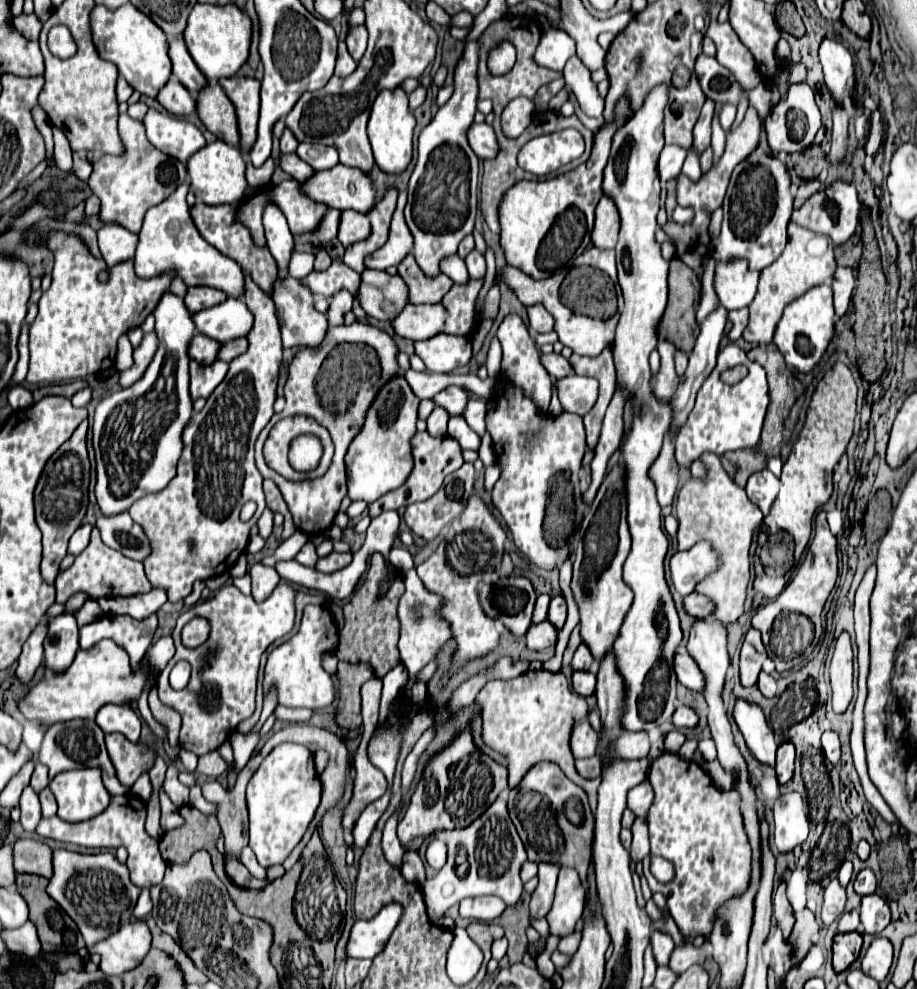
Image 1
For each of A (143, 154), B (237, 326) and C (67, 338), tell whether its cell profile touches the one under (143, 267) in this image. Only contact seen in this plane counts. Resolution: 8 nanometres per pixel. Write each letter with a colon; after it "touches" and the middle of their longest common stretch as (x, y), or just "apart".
A: touches (159, 203)
B: touches (234, 297)
C: touches (137, 275)

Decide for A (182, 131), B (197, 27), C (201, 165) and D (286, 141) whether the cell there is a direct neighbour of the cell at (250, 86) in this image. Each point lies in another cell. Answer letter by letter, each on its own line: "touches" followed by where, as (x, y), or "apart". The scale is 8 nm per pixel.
A: apart
B: touches (226, 77)
C: touches (241, 153)
D: apart

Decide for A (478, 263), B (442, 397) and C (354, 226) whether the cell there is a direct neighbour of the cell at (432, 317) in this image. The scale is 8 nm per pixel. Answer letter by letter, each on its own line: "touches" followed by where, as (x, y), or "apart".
A: apart
B: apart
C: apart

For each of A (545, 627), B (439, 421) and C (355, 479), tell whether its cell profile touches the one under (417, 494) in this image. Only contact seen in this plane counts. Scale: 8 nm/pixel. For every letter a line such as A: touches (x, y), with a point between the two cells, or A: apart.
A: apart
B: touches (433, 436)
C: touches (409, 472)

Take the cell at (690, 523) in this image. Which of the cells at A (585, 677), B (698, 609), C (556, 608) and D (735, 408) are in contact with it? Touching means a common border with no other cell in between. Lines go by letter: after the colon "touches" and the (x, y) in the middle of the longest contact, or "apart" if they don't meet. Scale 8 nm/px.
A: apart
B: touches (708, 601)
C: apart
D: touches (710, 452)

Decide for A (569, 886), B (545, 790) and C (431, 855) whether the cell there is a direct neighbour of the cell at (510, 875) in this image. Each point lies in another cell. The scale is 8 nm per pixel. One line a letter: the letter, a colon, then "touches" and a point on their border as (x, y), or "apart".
A: apart
B: touches (515, 827)
C: touches (445, 858)

